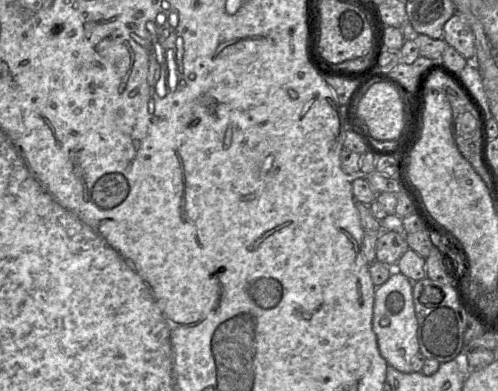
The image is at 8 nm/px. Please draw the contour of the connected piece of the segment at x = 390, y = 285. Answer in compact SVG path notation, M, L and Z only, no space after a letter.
M395 269L389 279L375 289L372 325L380 354L388 366L392 366L405 374L412 373L412 359L420 352L417 337L418 322L413 299L413 282Z

